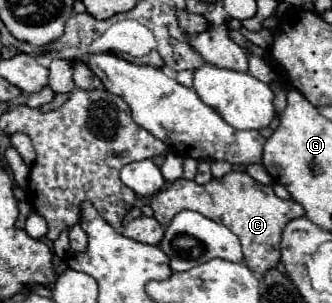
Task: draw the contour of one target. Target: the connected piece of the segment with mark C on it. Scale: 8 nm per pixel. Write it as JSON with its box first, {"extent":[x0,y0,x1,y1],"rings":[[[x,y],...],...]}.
{"extent":[151,172,303,274],"rings":[[[229,172],[217,180],[211,180],[207,184],[195,184],[193,180],[179,178],[171,184],[167,184],[163,190],[159,190],[151,198],[151,208],[153,216],[161,226],[169,226],[169,220],[181,210],[193,210],[203,214],[205,218],[219,222],[227,226],[241,242],[243,246],[243,256],[247,258],[247,266],[251,270],[259,270],[259,274],[265,274],[267,270],[275,268],[277,262],[281,260],[279,254],[279,240],[281,240],[281,230],[289,220],[301,218],[303,206],[297,204],[295,200],[281,200],[275,196],[271,186],[263,186],[255,182],[249,174],[245,172]]]}

